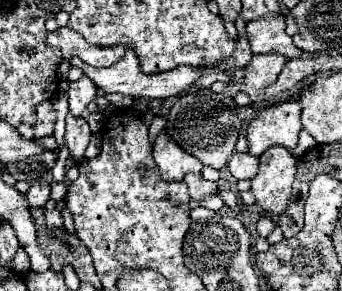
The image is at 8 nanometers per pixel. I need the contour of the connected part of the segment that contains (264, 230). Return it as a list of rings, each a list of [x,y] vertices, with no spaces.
[[[262,215],[262,217],[260,217],[260,221],[256,223],[256,227],[258,227],[258,235],[260,235],[260,237],[268,237],[268,235],[272,233],[272,229],[276,227],[276,223],[274,223],[274,219],[272,219],[272,217]]]

